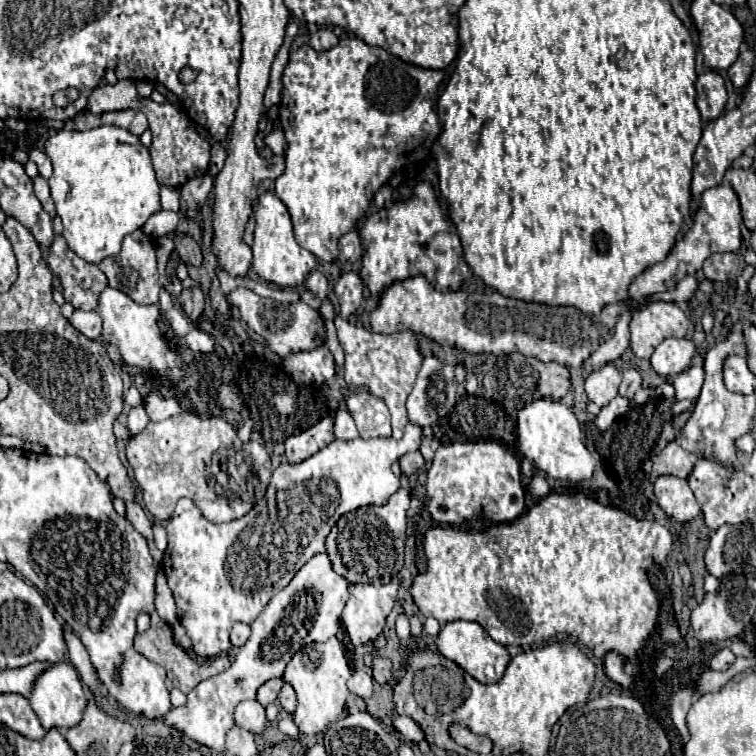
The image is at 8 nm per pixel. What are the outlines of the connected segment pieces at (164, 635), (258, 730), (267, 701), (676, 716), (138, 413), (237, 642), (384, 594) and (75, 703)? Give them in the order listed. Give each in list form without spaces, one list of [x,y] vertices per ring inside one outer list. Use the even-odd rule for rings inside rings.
[[[157,613],[151,617],[151,627],[145,633],[137,633],[135,647],[153,663],[163,665],[169,679],[183,693],[189,693],[203,681],[203,663],[197,663],[173,641],[171,627]]]
[[[243,701],[235,707],[235,723],[253,735],[261,735],[265,731],[265,709],[257,701]]]
[[[271,679],[269,683],[263,683],[263,685],[259,687],[259,691],[257,691],[257,701],[259,701],[263,707],[275,703],[277,693],[279,693],[281,687],[283,687],[283,679]]]
[[[683,689],[679,693],[673,695],[673,703],[671,703],[671,719],[675,723],[675,727],[679,729],[683,741],[689,739],[689,731],[687,731],[687,723],[685,723],[685,717],[687,717],[687,711],[689,707],[693,705],[697,697],[697,691],[695,689]]]
[[[133,407],[133,409],[129,411],[129,417],[127,417],[127,419],[129,419],[127,429],[129,429],[131,435],[141,433],[141,431],[147,427],[147,423],[149,423],[149,417],[147,417],[147,413],[145,413],[143,407]]]
[[[235,623],[231,629],[231,643],[235,647],[241,647],[247,643],[249,635],[251,635],[251,627],[247,623]]]
[[[395,575],[387,585],[353,585],[351,597],[343,609],[341,621],[351,637],[353,645],[365,645],[373,641],[385,627],[385,619],[395,607],[399,575]]]
[[[55,663],[45,673],[41,673],[35,681],[35,687],[33,687],[29,701],[31,701],[33,711],[41,719],[43,727],[47,727],[47,729],[51,729],[51,727],[57,727],[57,729],[75,727],[81,721],[83,711],[87,707],[87,699],[85,699],[85,693],[83,693],[81,679],[79,679],[75,667],[69,665],[69,663]]]

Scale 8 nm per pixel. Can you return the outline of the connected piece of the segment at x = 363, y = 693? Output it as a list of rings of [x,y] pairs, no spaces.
[[[355,671],[355,673],[349,677],[347,687],[349,687],[351,693],[367,699],[367,697],[371,697],[371,693],[373,693],[373,679],[371,679],[371,675],[365,673],[365,671]]]

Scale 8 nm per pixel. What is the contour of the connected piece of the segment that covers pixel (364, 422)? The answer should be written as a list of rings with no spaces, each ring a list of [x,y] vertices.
[[[359,389],[359,391],[351,391],[345,397],[345,403],[363,439],[391,437],[389,409],[379,397],[371,395],[369,391]]]

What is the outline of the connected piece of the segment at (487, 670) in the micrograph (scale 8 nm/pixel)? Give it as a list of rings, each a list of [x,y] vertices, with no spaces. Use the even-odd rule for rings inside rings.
[[[473,621],[447,623],[437,637],[437,649],[441,655],[455,661],[463,671],[467,671],[471,677],[475,677],[479,683],[483,684],[501,681],[501,677],[509,665],[509,659],[511,659],[509,651],[503,645],[495,643],[489,637],[489,633],[479,623],[473,623]]]

